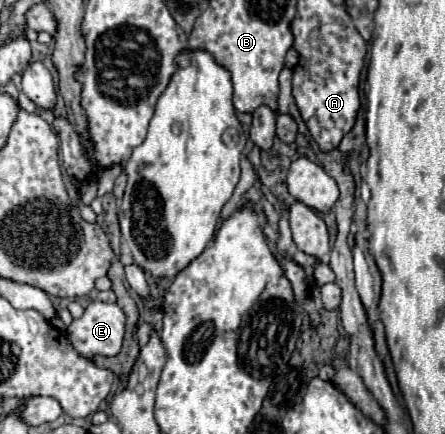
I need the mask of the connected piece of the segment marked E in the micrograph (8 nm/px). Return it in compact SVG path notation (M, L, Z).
M93 300L85 308L83 316L73 320L73 324L67 328L71 346L77 350L77 354L81 354L87 360L93 360L95 356L117 356L121 352L123 334L125 334L125 312L117 304L99 300Z

